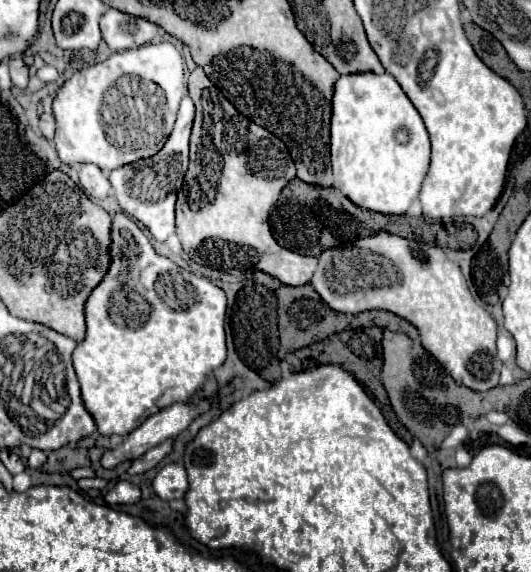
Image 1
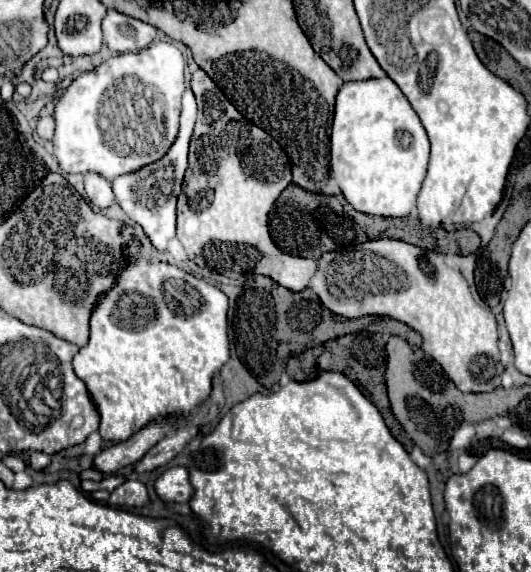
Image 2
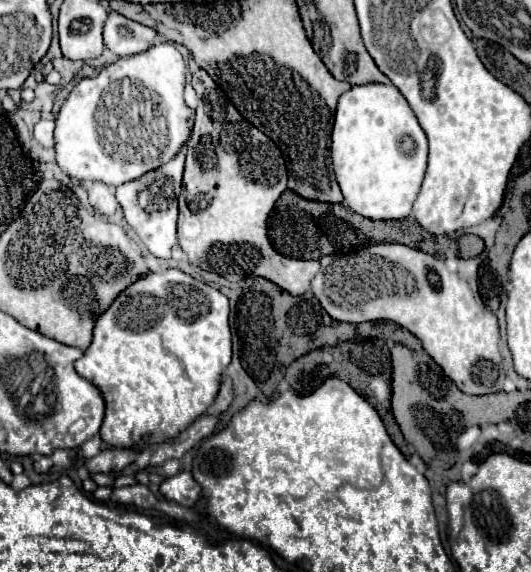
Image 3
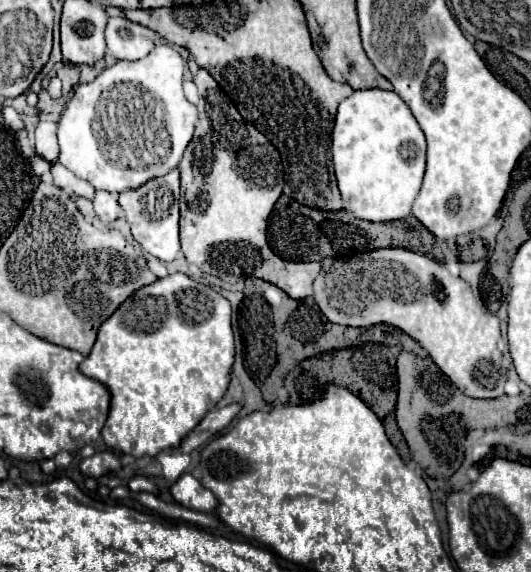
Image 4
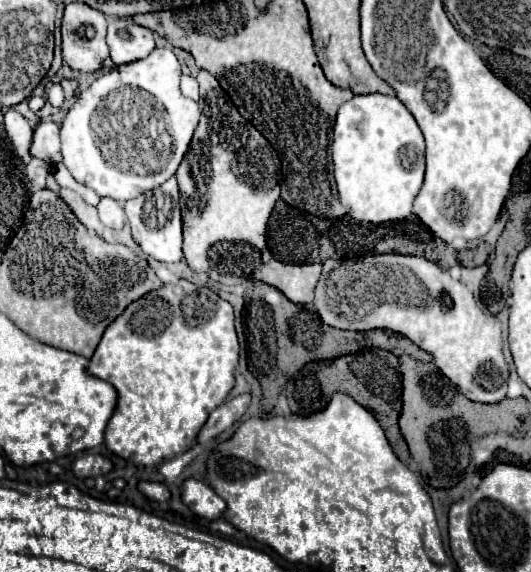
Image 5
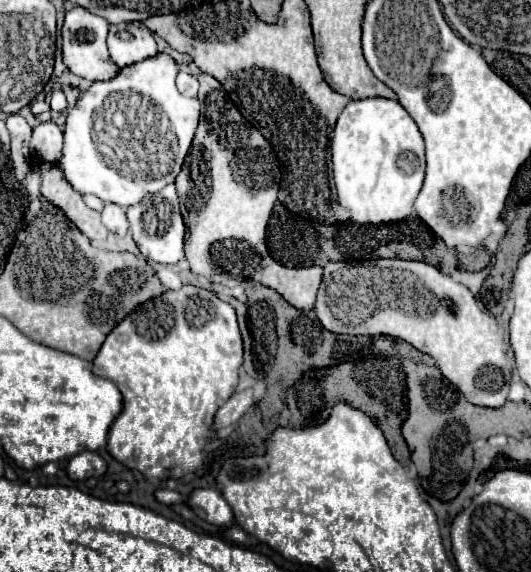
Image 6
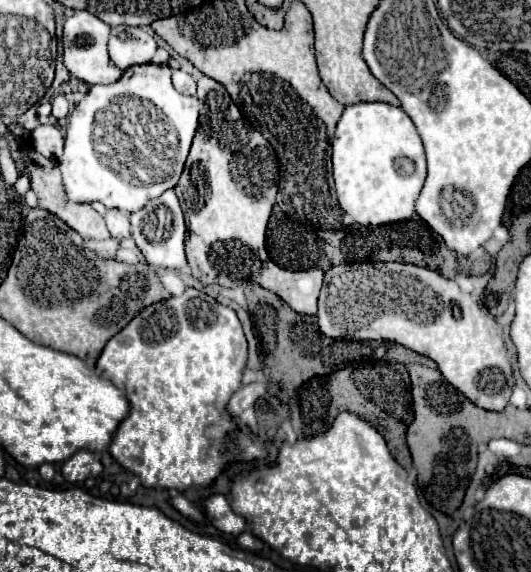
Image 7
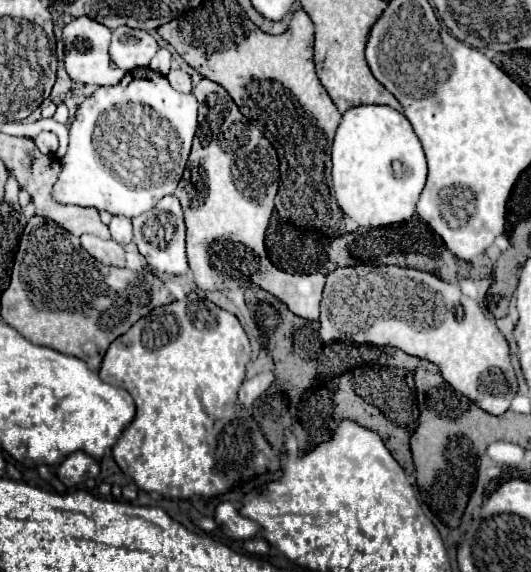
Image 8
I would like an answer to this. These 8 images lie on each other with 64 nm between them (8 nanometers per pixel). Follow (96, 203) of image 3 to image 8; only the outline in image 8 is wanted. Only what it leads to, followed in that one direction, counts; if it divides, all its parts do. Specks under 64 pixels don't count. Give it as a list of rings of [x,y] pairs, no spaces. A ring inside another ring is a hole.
[[[112,216],[108,228],[110,228],[110,234],[112,234],[112,238],[116,242],[128,244],[132,240],[132,224],[130,224],[128,218],[124,218],[124,216]]]

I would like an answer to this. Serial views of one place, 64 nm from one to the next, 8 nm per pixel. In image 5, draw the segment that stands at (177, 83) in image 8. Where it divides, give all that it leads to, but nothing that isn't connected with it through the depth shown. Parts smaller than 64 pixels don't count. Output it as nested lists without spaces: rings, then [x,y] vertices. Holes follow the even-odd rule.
[[[182,75],[181,91],[186,97],[191,98],[194,101],[199,101],[200,99],[199,89],[196,84],[196,80],[192,76]]]

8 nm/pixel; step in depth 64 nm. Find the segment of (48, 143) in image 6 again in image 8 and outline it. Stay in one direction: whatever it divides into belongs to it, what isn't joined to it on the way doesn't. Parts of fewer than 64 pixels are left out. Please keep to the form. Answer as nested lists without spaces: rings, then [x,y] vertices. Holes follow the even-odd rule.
[[[40,132],[34,138],[34,144],[46,156],[56,156],[58,154],[58,136],[54,132]]]

